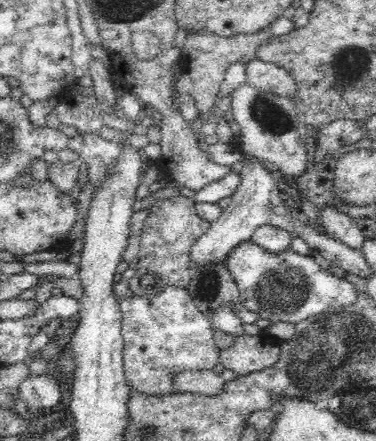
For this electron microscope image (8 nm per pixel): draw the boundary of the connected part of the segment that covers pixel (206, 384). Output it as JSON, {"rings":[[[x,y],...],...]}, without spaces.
{"rings":[[[213,370],[187,371],[178,374],[179,393],[196,393],[206,397],[219,397],[226,390],[226,382]]]}

